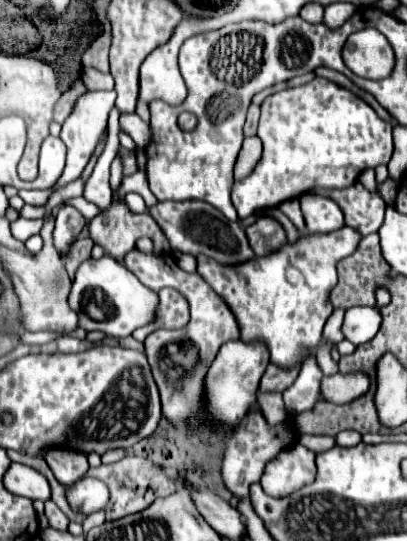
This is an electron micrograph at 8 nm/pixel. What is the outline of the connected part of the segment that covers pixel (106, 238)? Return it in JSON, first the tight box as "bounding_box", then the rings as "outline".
{"bounding_box":[90,199,170,265],"outline":[[[114,199],[112,205],[102,211],[98,217],[94,217],[90,221],[90,239],[94,241],[94,245],[100,245],[106,255],[110,255],[114,261],[120,261],[124,265],[124,255],[134,249],[134,243],[138,237],[150,237],[154,241],[154,247],[156,251],[162,251],[162,253],[170,253],[170,245],[168,245],[168,239],[164,237],[160,225],[156,225],[156,221],[152,221],[152,217],[148,213],[134,213],[130,211],[130,207],[126,205],[124,199]]]}

